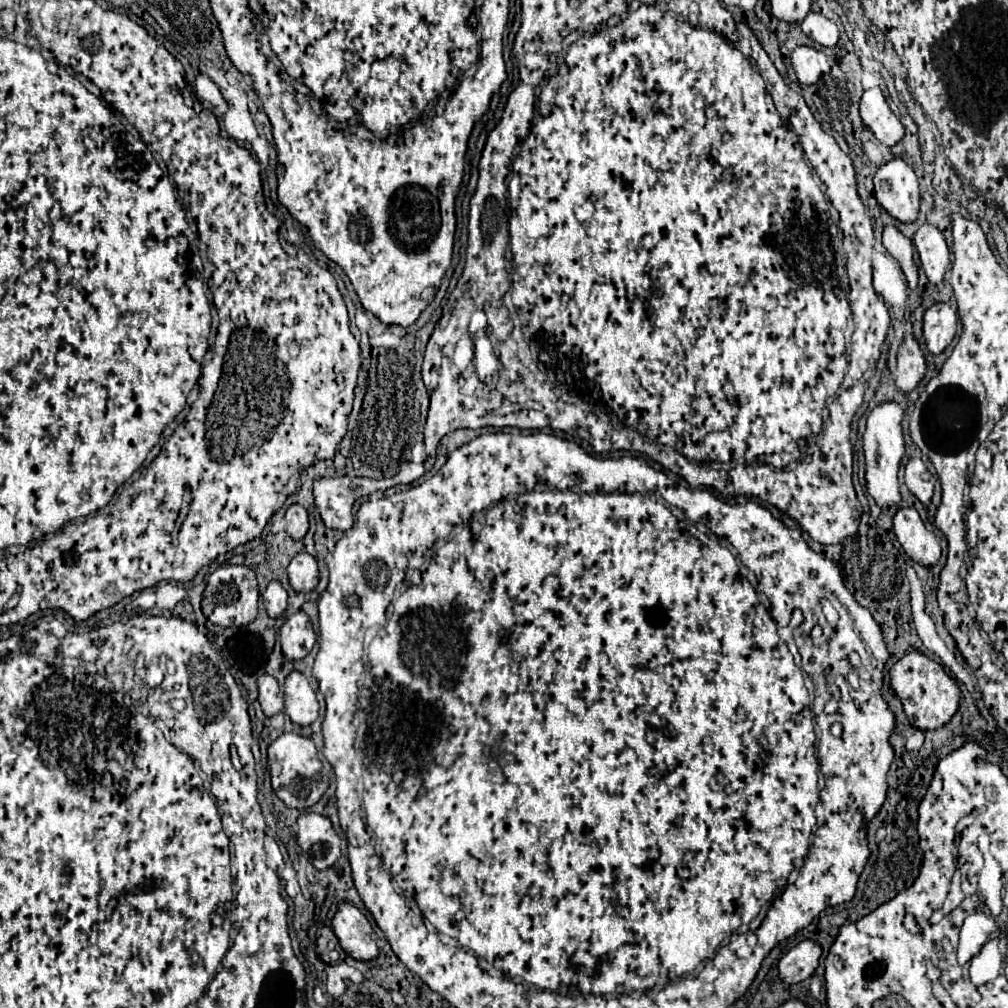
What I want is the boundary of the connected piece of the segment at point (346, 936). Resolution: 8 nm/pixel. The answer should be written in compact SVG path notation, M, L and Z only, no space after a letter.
M342 903L332 921L340 947L358 961L378 957L378 937L368 919L352 903Z

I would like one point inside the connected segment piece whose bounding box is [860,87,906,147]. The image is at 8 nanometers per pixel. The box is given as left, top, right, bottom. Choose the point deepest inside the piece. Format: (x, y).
(874, 110)

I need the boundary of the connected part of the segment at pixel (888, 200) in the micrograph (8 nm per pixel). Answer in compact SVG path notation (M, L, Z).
M892 159L874 175L874 195L878 203L900 223L914 223L920 211L920 189L912 167L902 159Z

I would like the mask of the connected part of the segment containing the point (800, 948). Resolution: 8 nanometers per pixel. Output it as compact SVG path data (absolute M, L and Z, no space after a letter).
M814 941L798 943L778 961L778 977L788 985L796 985L808 979L818 967L820 955L822 955L822 949Z

